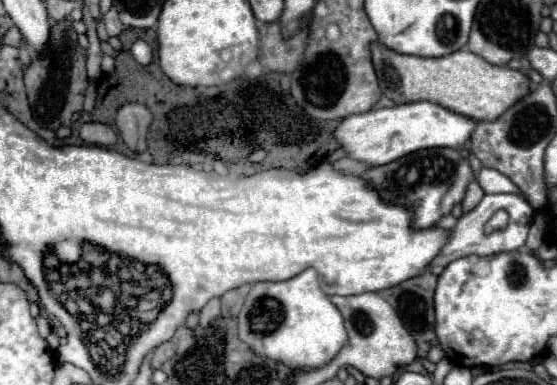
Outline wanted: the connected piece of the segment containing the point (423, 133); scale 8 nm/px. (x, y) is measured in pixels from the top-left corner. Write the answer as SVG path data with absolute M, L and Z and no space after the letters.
M431 101L403 103L383 109L371 109L367 113L345 117L335 129L335 139L343 145L349 157L365 161L369 165L387 165L403 155L431 147L461 147L475 129L475 119L453 113Z

